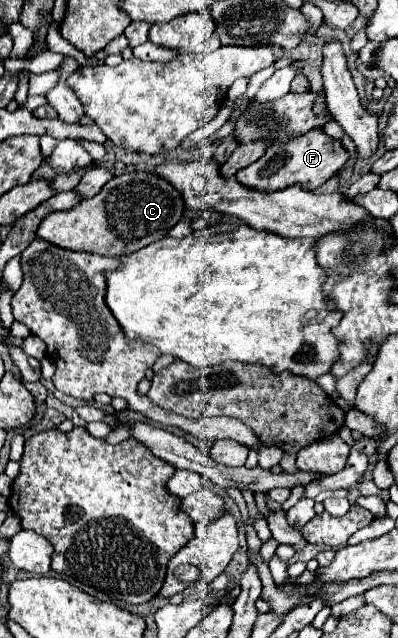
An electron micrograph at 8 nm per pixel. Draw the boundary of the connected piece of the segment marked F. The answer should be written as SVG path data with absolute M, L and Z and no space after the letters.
M310 129L306 135L298 135L284 143L274 143L266 149L266 153L252 165L244 167L236 173L236 179L252 189L260 191L278 191L282 187L290 187L294 183L302 183L306 191L314 191L318 185L328 181L342 165L348 161L350 153L344 145L332 137L328 137L322 129Z

